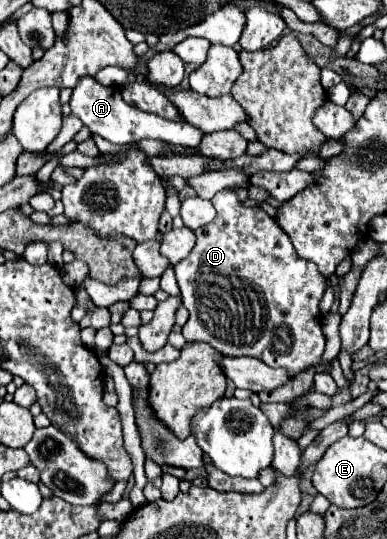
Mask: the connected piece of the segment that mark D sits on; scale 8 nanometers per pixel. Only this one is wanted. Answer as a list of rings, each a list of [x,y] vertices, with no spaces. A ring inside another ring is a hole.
[[[220,190],[216,196],[212,198],[212,204],[216,208],[216,218],[212,222],[208,222],[204,228],[198,228],[196,230],[196,246],[194,250],[190,252],[188,258],[184,258],[182,262],[178,262],[174,266],[174,274],[176,274],[176,280],[178,280],[178,286],[180,286],[180,298],[182,298],[182,304],[188,308],[190,312],[190,318],[188,322],[184,324],[182,328],[182,334],[188,342],[206,342],[206,344],[212,344],[214,350],[218,350],[220,354],[224,356],[254,356],[258,360],[262,360],[264,364],[272,366],[272,368],[286,368],[288,376],[296,376],[304,370],[308,370],[310,366],[316,368],[316,372],[330,372],[330,362],[326,362],[322,358],[324,354],[324,344],[326,344],[326,338],[322,334],[322,328],[320,328],[320,308],[318,308],[318,302],[324,294],[324,288],[326,288],[326,278],[318,272],[316,264],[300,258],[288,238],[288,234],[276,224],[274,218],[270,218],[262,208],[250,208],[250,206],[244,206],[238,196],[230,190]]]

